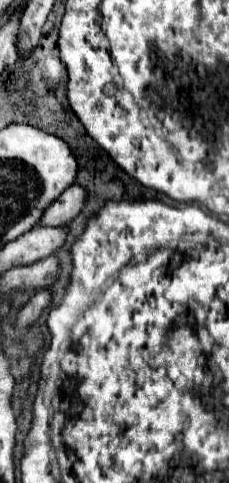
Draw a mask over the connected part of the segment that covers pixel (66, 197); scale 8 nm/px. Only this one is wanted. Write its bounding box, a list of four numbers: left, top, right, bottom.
[37,185,85,227]

